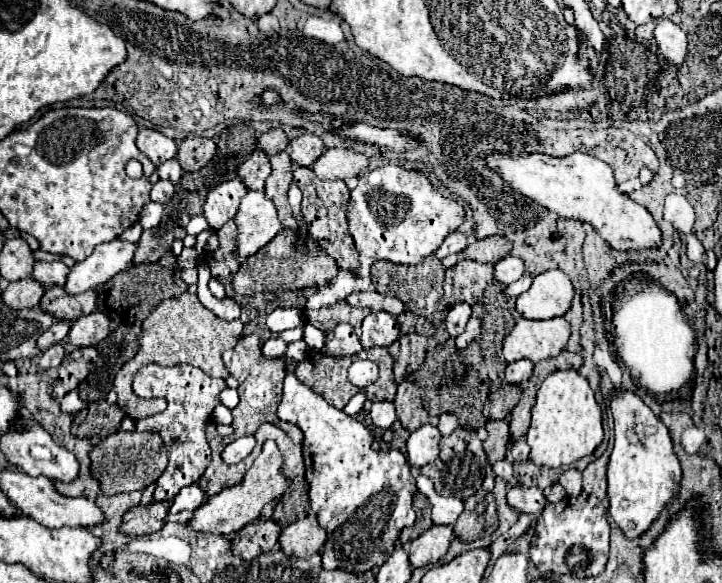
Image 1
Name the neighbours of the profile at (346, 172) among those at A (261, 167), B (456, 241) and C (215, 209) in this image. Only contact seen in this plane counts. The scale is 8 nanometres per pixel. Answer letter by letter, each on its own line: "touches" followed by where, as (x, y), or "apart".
A: apart
B: apart
C: apart

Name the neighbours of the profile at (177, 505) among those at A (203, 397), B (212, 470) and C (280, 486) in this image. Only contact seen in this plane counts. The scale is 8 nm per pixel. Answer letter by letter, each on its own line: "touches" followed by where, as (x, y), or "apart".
A: touches (180, 490)
B: touches (202, 490)
C: touches (200, 504)

